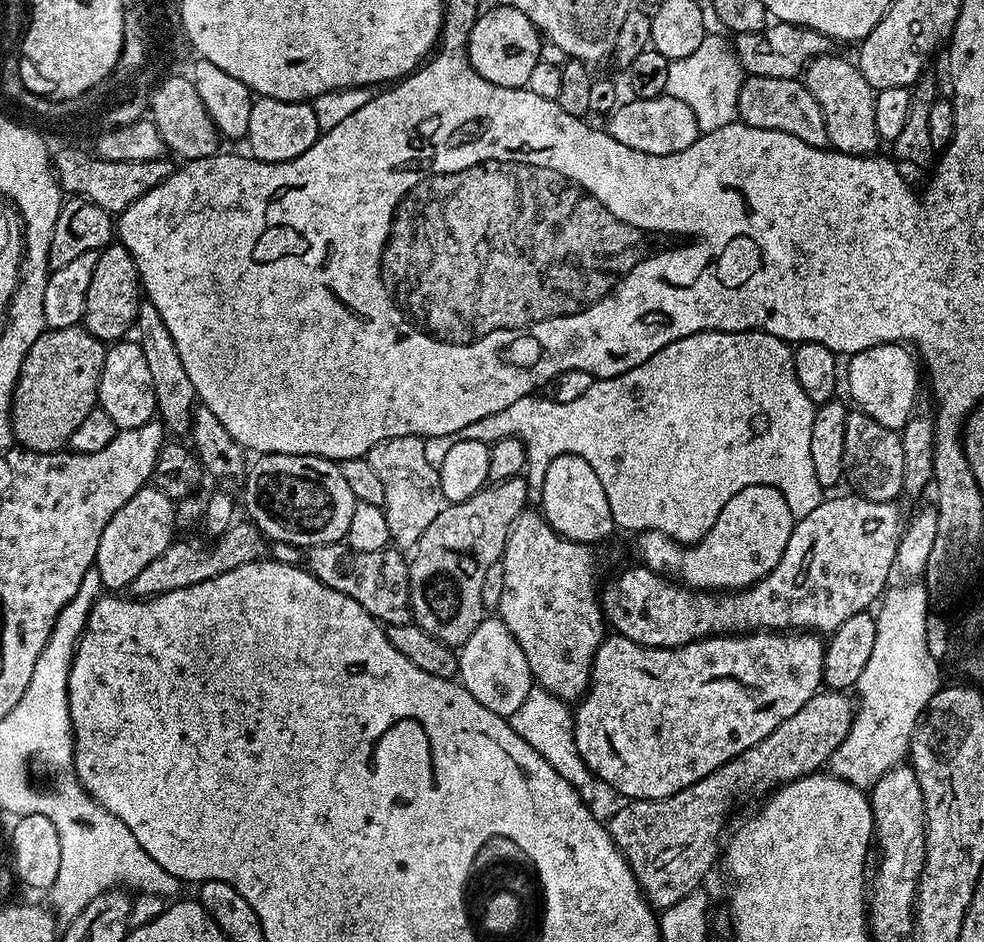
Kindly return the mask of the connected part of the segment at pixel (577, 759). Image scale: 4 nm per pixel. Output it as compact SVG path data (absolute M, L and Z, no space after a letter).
M534 686L530 694L526 694L522 706L514 710L510 723L519 736L526 738L526 742L530 742L530 746L534 746L534 750L538 750L538 754L542 754L542 758L546 758L546 762L550 762L550 766L554 766L554 770L558 770L558 774L562 774L562 778L566 778L566 782L570 782L570 786L578 790L585 804L595 805L598 784L592 771L578 754L574 738L574 712L565 701L559 700L545 688Z

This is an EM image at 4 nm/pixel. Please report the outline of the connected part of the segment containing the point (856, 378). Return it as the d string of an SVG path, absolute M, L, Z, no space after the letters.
M879 344L853 353L848 364L848 392L859 411L868 414L887 429L901 431L915 404L920 370L913 353L901 344Z

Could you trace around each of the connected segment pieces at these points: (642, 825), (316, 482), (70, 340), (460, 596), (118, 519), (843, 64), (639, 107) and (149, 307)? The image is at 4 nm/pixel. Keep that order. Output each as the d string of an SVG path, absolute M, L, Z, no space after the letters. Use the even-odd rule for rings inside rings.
M843 691L815 692L810 702L798 714L786 718L778 730L686 790L666 798L624 802L606 820L606 827L628 859L640 891L653 909L663 910L674 906L674 902L682 902L686 894L703 885L700 883L715 864L717 867L722 856L720 831L728 820L728 811L736 804L736 796L764 798L782 784L821 771L831 761L834 750L842 746L846 734L850 734L853 715L851 695Z
M270 452L260 454L255 457L256 461L249 463L246 468L246 475L243 477L242 485L244 484L244 504L242 500L242 508L248 511L247 519L255 524L269 541L278 541L282 543L290 543L294 546L307 550L313 548L315 544L338 544L347 537L350 530L350 517L354 515L354 506L357 499L354 490L350 490L350 486L346 482L346 478L342 478L342 470L339 463L334 460L327 460L321 456L295 456L294 454L278 454Z
M82 326L74 328L48 328L38 338L38 342L34 342L34 346L30 346L30 350L22 362L22 370L18 374L16 389L12 392L12 439L19 447L28 448L31 452L59 452L67 445L70 434L74 434L74 429L82 422L82 418L86 418L86 414L90 414L90 410L97 407L98 386L100 385L105 351L105 341L94 338L94 334L90 334Z
M523 475L515 476L509 480L489 483L475 492L466 502L448 504L426 526L426 534L414 546L408 560L408 585L410 586L410 606L412 607L412 620L426 634L438 638L438 642L459 646L478 630L483 622L486 610L482 606L482 578L486 578L486 570L494 566L496 560L501 559L508 535L517 516L525 511L526 502L529 503L528 481Z
M146 486L106 522L102 530L102 542L98 542L94 571L100 576L101 585L108 590L124 590L149 562L154 562L174 539L172 523L176 520L177 505L162 490ZM121 588L121 589L120 589Z
M829 54L814 58L802 73L805 86L814 94L814 102L822 106L829 145L835 151L851 156L871 156L881 147L878 125L874 123L874 102L877 89L866 82L859 67L840 56Z
M655 96L649 100L629 99L629 104L617 103L616 109L607 117L607 132L622 146L630 146L630 150L638 150L651 156L665 156L686 150L702 135L694 112L686 102L678 102L678 98Z
M147 302L141 303L136 323L135 335L146 357L146 366L150 370L150 382L154 382L156 395L156 416L162 421L165 429L172 432L173 437L184 438L192 431L192 414L198 407L198 397L194 390L194 382L190 382L190 374L186 374L186 366L182 366L182 354L178 354L178 346L174 346L174 338L170 338L170 330L166 330L166 322L162 322L162 314L158 314L158 306Z

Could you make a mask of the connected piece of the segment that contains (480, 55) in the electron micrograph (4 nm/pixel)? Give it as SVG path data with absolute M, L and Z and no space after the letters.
M497 3L497 8L481 11L468 39L468 61L470 66L486 82L494 82L494 86L507 88L523 88L528 83L534 66L542 58L540 52L542 33L522 14L522 10L514 10L514 6Z

